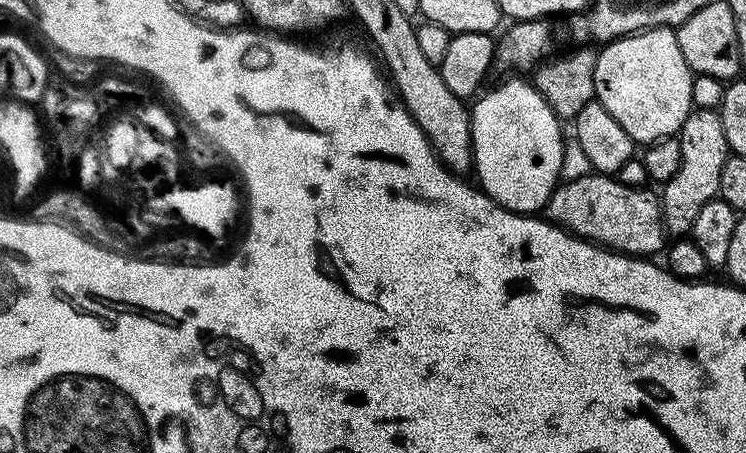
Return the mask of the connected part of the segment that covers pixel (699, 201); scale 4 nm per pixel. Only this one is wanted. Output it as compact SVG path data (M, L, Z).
M698 108L689 112L686 122L682 122L678 139L682 146L682 166L678 166L678 174L674 174L674 178L670 178L659 193L664 226L667 235L672 238L687 237L702 206L717 199L722 166L726 166L730 155L722 118L714 108Z

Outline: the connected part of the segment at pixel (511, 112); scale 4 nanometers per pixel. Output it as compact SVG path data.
M508 80L497 88L490 88L470 108L475 179L482 191L506 210L525 214L539 213L552 197L556 185L561 183L562 154L566 143L566 136L560 133L562 121L554 114L554 110L550 110L540 91L529 81L527 84L524 80Z

